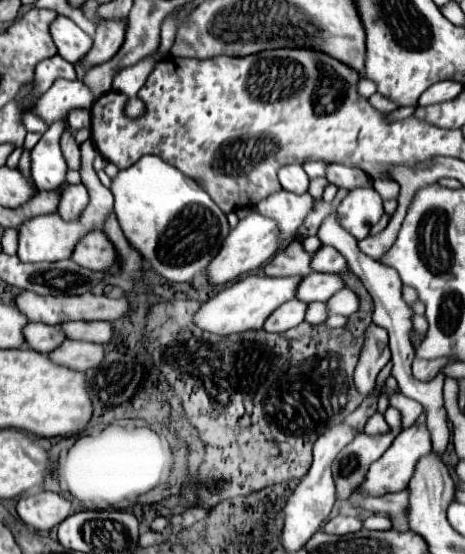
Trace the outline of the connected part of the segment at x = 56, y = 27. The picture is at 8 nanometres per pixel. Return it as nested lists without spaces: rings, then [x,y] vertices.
[[[57,16],[51,24],[51,36],[59,54],[67,62],[79,62],[93,46],[93,40],[67,16]]]

